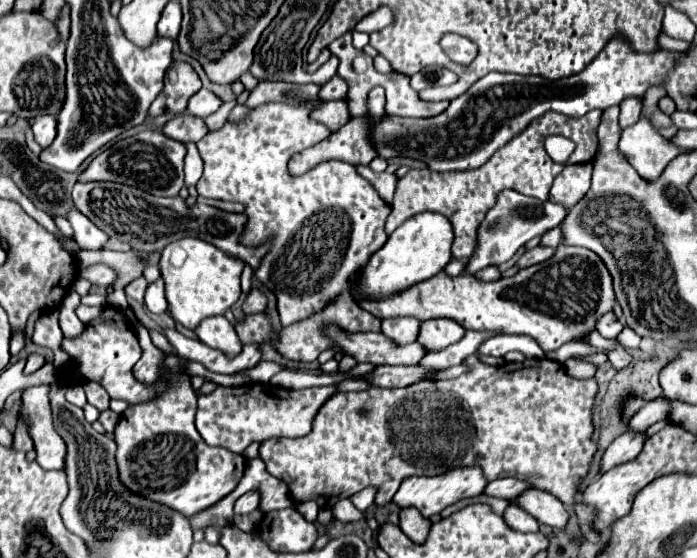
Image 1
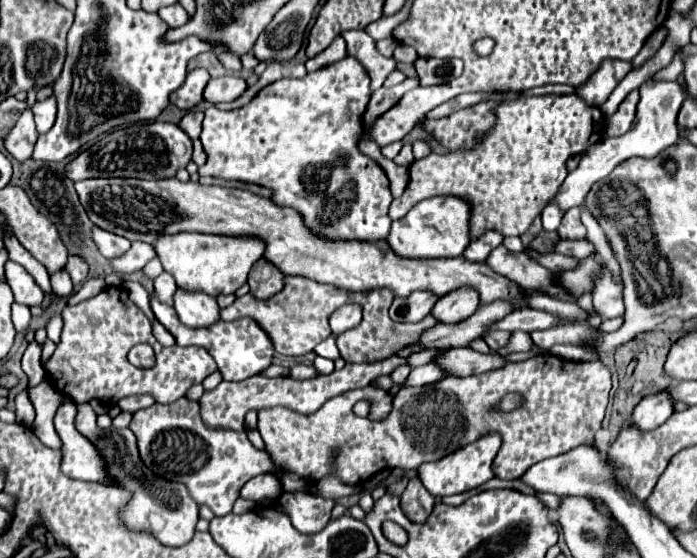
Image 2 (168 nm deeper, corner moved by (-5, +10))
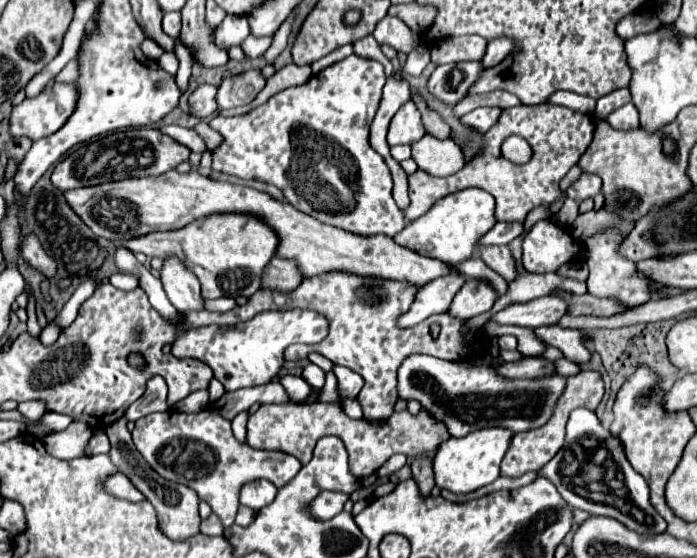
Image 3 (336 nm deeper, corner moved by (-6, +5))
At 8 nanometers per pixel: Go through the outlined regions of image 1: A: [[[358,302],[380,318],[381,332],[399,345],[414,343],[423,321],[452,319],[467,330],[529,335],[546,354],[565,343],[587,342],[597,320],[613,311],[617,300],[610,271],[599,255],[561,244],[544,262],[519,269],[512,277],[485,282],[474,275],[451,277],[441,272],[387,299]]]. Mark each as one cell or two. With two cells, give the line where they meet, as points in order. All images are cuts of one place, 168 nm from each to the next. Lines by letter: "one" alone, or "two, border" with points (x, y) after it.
A: two, border (381, 320), (394, 316), (411, 316), (421, 321)

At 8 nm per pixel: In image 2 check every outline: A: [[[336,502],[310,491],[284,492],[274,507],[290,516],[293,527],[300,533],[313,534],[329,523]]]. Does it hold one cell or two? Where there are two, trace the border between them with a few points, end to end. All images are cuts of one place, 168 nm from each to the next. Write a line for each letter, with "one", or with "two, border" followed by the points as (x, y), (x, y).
A: one

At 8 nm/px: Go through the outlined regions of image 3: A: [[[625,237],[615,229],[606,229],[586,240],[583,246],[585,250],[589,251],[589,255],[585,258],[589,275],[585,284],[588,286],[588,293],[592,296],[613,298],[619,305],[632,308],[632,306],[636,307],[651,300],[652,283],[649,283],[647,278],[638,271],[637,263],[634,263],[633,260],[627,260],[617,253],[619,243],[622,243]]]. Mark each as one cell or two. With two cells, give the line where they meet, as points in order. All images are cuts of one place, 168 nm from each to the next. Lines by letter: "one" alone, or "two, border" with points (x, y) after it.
A: one

